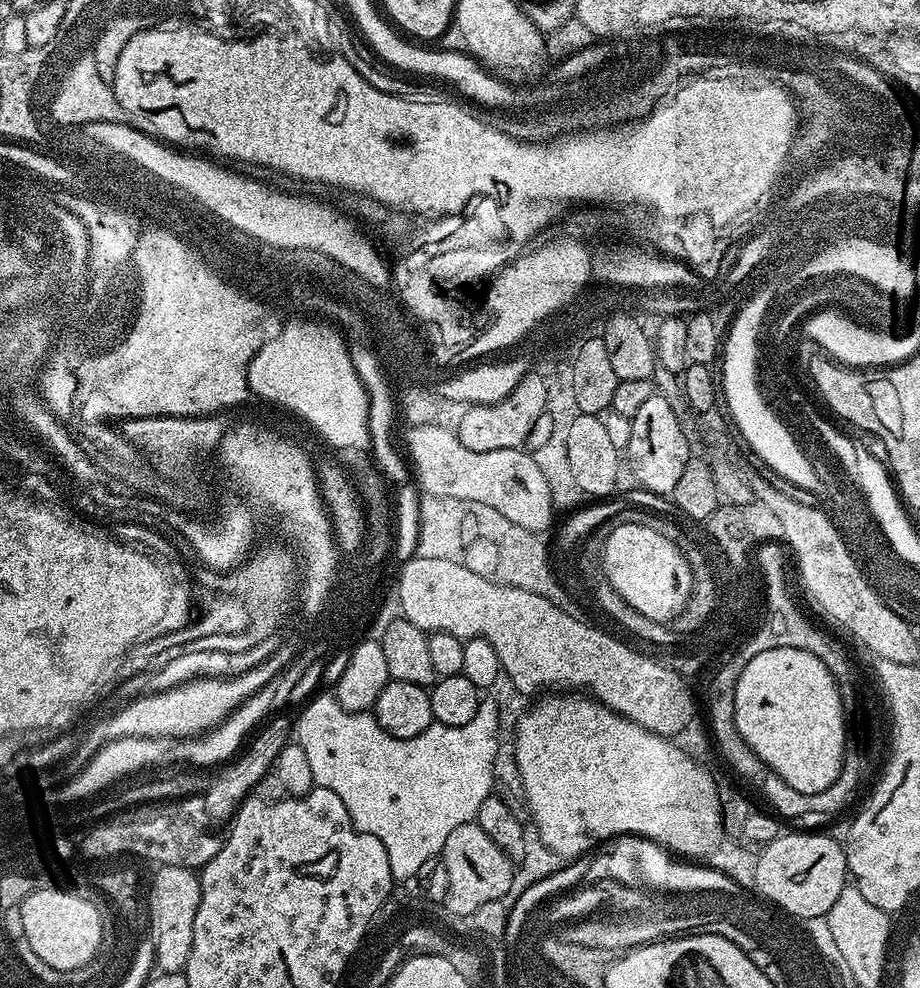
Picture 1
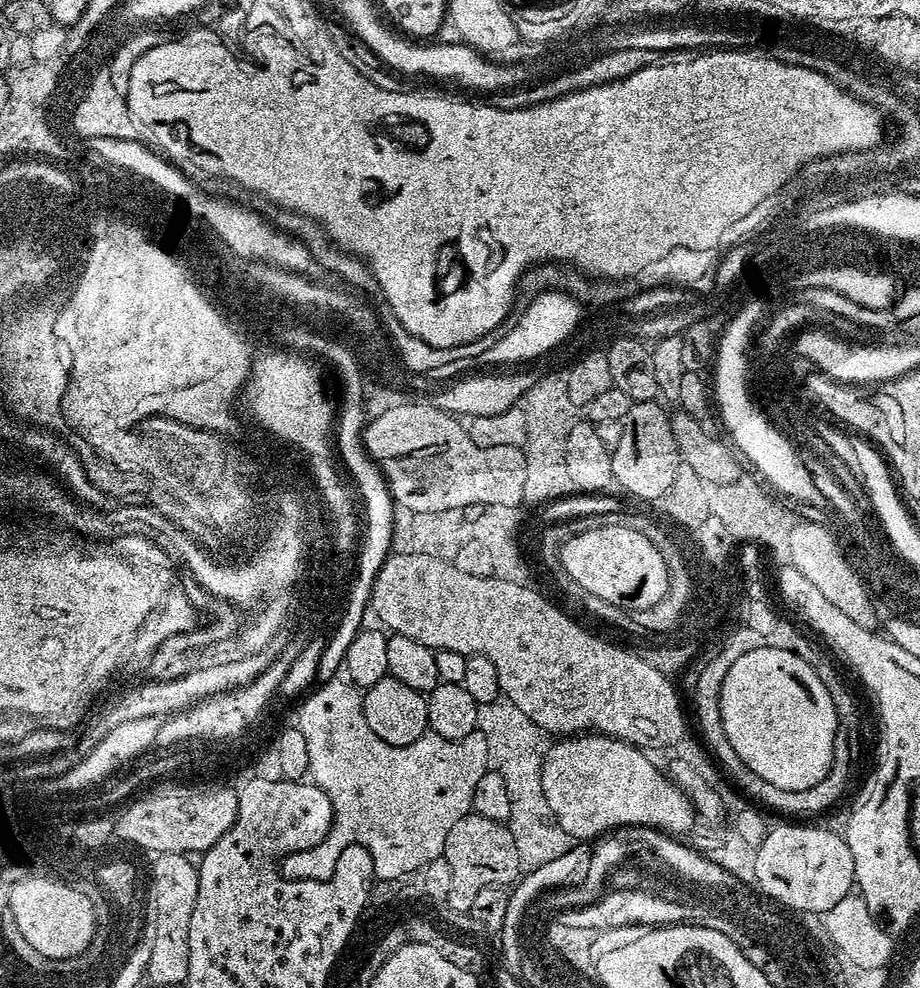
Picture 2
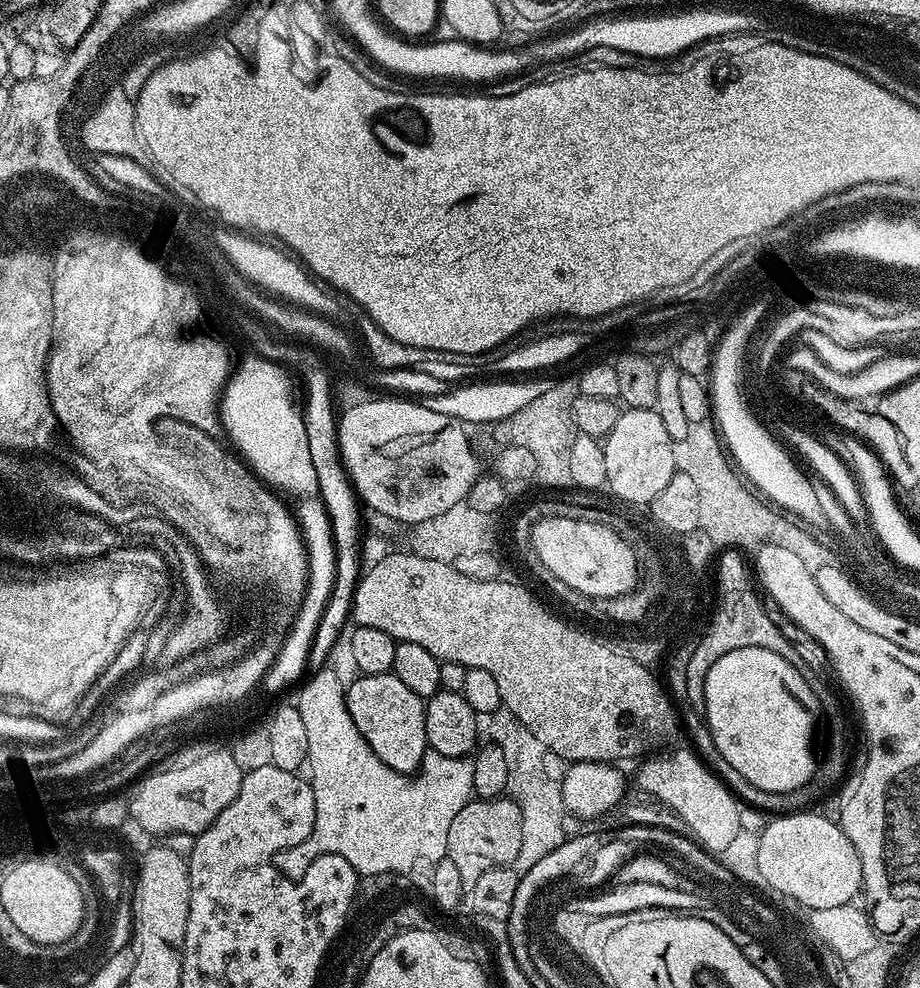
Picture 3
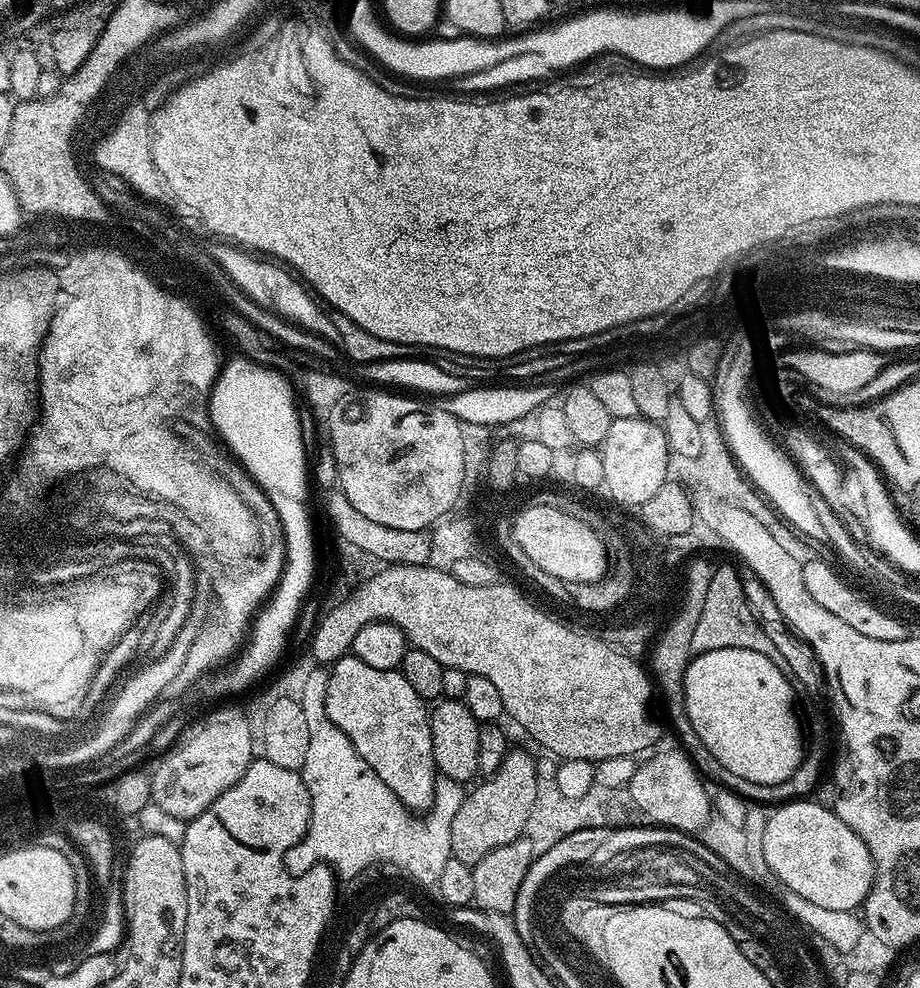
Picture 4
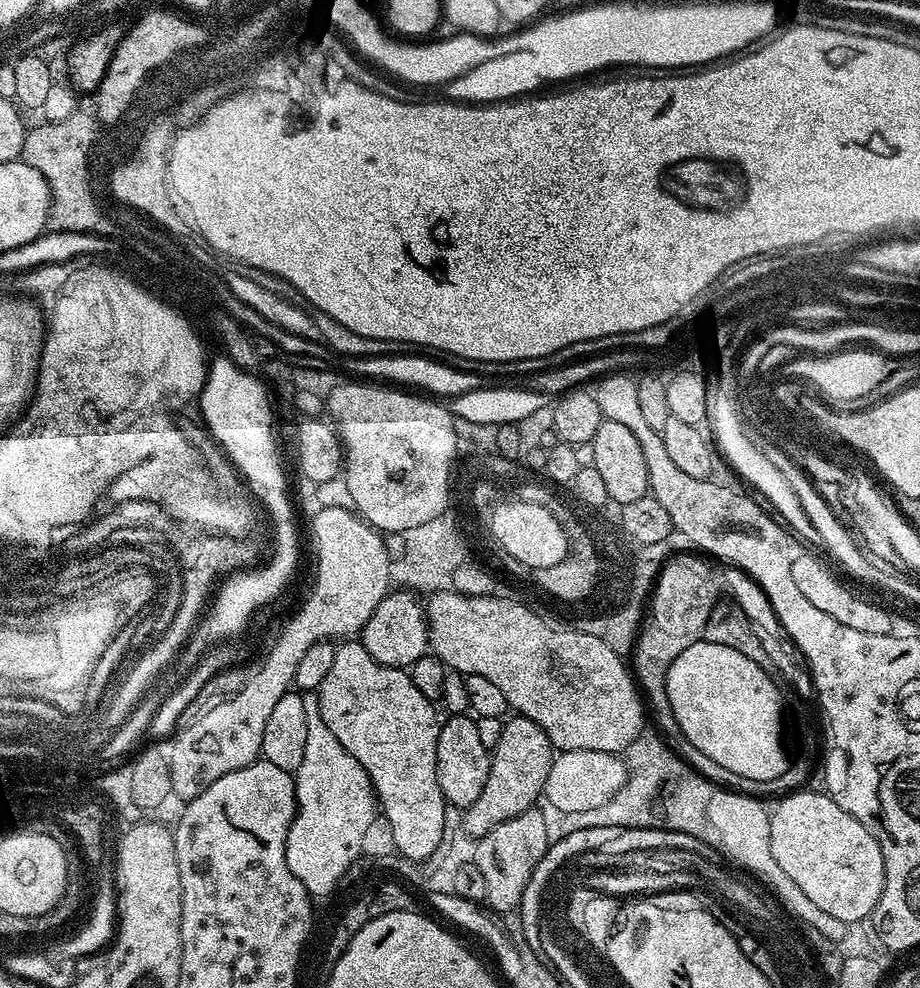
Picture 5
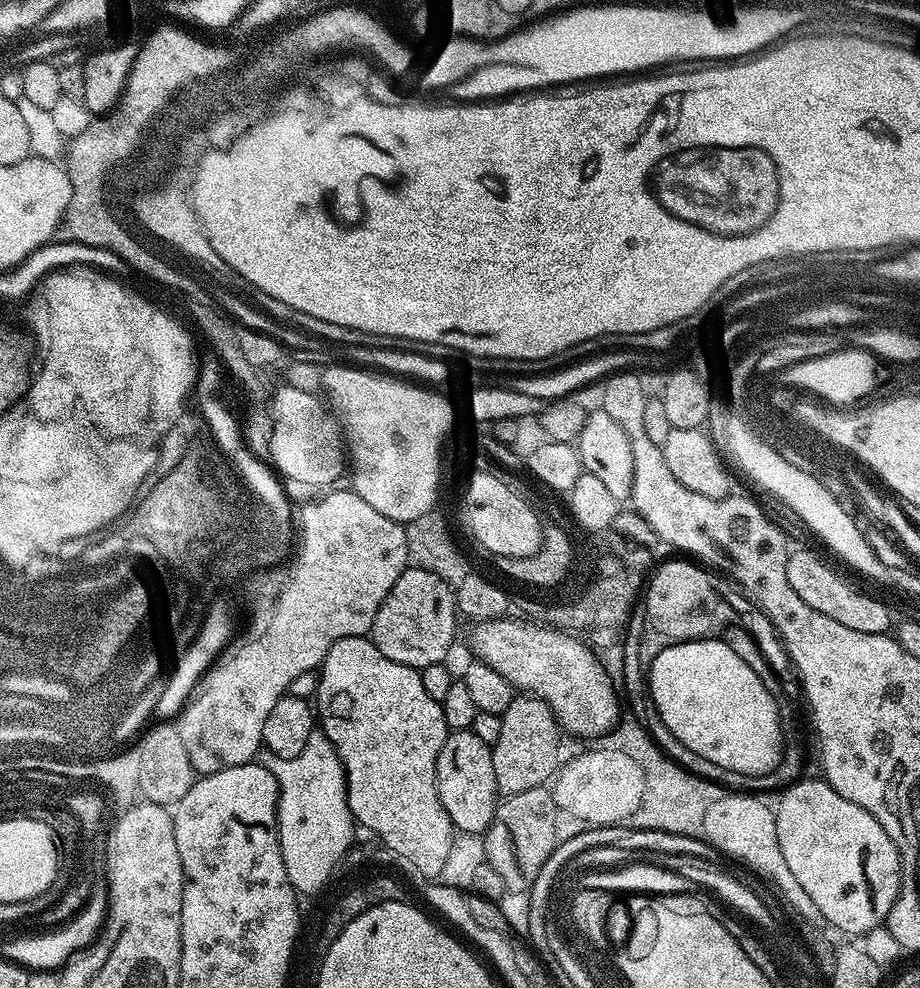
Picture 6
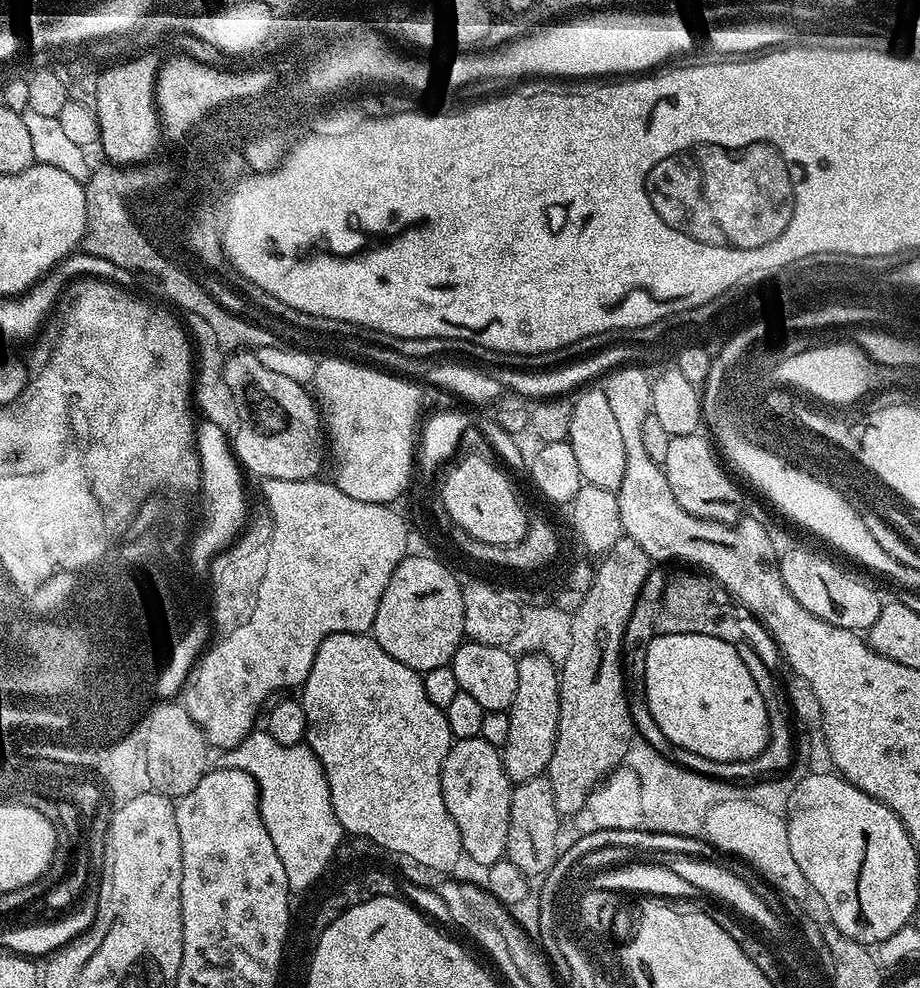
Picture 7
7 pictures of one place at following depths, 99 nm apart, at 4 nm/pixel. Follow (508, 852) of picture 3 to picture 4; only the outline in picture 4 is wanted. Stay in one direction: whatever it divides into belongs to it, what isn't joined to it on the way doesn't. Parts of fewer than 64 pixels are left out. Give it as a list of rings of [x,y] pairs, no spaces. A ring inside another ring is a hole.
[[[510,750],[496,773],[481,779],[476,786],[473,792],[471,789],[465,795],[462,806],[458,806],[458,814],[454,814],[454,822],[450,825],[453,857],[470,865],[486,858],[490,850],[498,850],[498,846],[506,846],[506,842],[514,842],[524,836],[527,819],[538,799],[536,764],[530,753]]]

